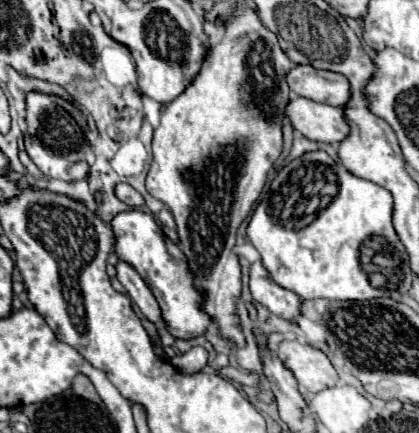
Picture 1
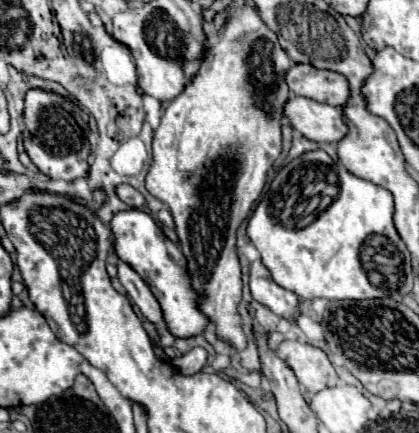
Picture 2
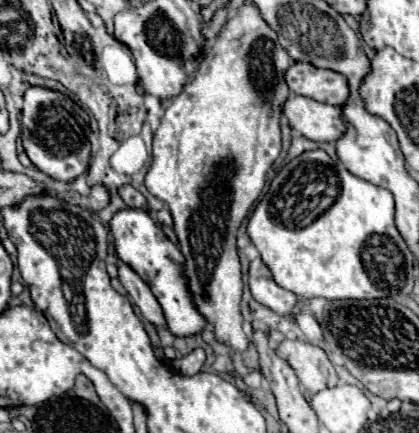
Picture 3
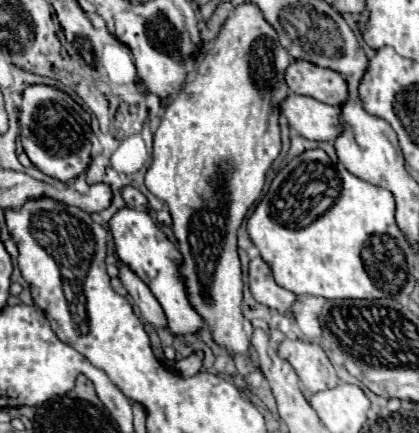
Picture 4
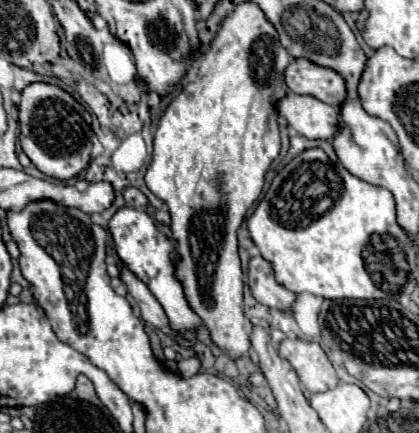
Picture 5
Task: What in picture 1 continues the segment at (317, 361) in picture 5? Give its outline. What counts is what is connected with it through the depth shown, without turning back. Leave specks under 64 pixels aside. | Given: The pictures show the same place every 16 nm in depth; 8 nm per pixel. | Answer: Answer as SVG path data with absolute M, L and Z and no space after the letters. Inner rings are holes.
M284 340L278 346L276 354L294 372L298 384L304 386L308 392L316 394L324 388L336 386L338 382L338 374L328 356L310 344Z

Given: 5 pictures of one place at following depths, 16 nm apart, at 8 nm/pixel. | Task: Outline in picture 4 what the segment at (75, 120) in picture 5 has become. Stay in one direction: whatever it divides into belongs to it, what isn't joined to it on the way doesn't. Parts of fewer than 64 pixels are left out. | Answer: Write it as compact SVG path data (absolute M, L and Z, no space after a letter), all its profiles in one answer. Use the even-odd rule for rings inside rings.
M30 84L22 94L20 140L32 164L50 178L72 180L80 176L90 162L90 114L66 92L48 84Z

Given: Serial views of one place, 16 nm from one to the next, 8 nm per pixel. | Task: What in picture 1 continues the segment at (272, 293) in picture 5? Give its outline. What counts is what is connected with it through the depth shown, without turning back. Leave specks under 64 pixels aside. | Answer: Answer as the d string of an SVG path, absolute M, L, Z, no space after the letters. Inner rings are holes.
M258 260L250 266L250 292L256 302L266 306L270 312L274 312L280 318L294 320L298 316L300 296L296 296L290 290L280 288L270 276L264 264Z

